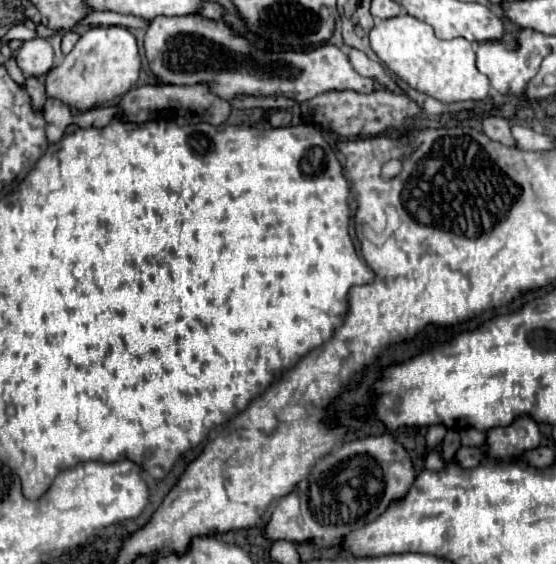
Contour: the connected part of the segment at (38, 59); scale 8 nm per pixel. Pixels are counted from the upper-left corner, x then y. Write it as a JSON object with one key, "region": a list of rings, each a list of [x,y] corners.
{"region":[[[34,38],[22,44],[16,62],[24,76],[44,76],[54,64],[54,48],[46,38]]]}

